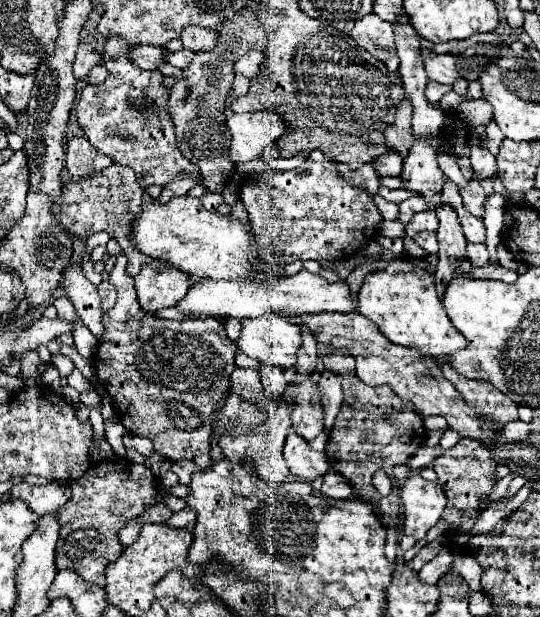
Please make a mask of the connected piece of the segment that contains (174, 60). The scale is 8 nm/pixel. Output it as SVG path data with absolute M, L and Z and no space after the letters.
M181 50L181 52L169 52L167 60L171 66L177 66L181 70L185 70L185 66L189 66L189 60L193 60L193 52Z

